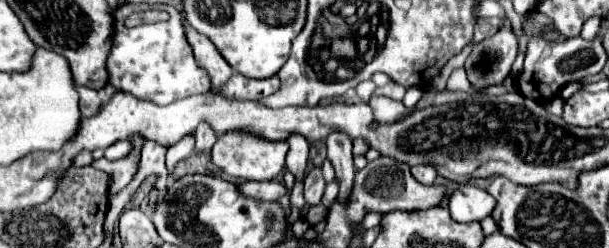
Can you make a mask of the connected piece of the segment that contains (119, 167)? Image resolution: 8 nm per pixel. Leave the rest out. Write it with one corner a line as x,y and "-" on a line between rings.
133,134
133,146
131,146
131,152
121,158
121,160
110,161
107,158
102,157
98,160
94,160
92,166
96,169
107,172
111,178
113,178
113,184
111,184
111,194
117,194
119,190
123,190
135,176
137,168
139,168
139,160
141,160
141,148
143,144
147,142
145,136
141,134

